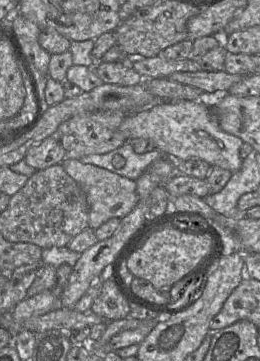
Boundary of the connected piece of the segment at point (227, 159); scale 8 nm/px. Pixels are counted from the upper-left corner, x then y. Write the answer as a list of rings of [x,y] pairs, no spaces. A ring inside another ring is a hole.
[[[209,99],[162,101],[129,115],[121,123],[120,130],[127,141],[136,138],[152,140],[156,149],[176,162],[198,158],[232,173],[239,171],[242,167],[240,148],[244,141],[220,128],[212,114]]]

